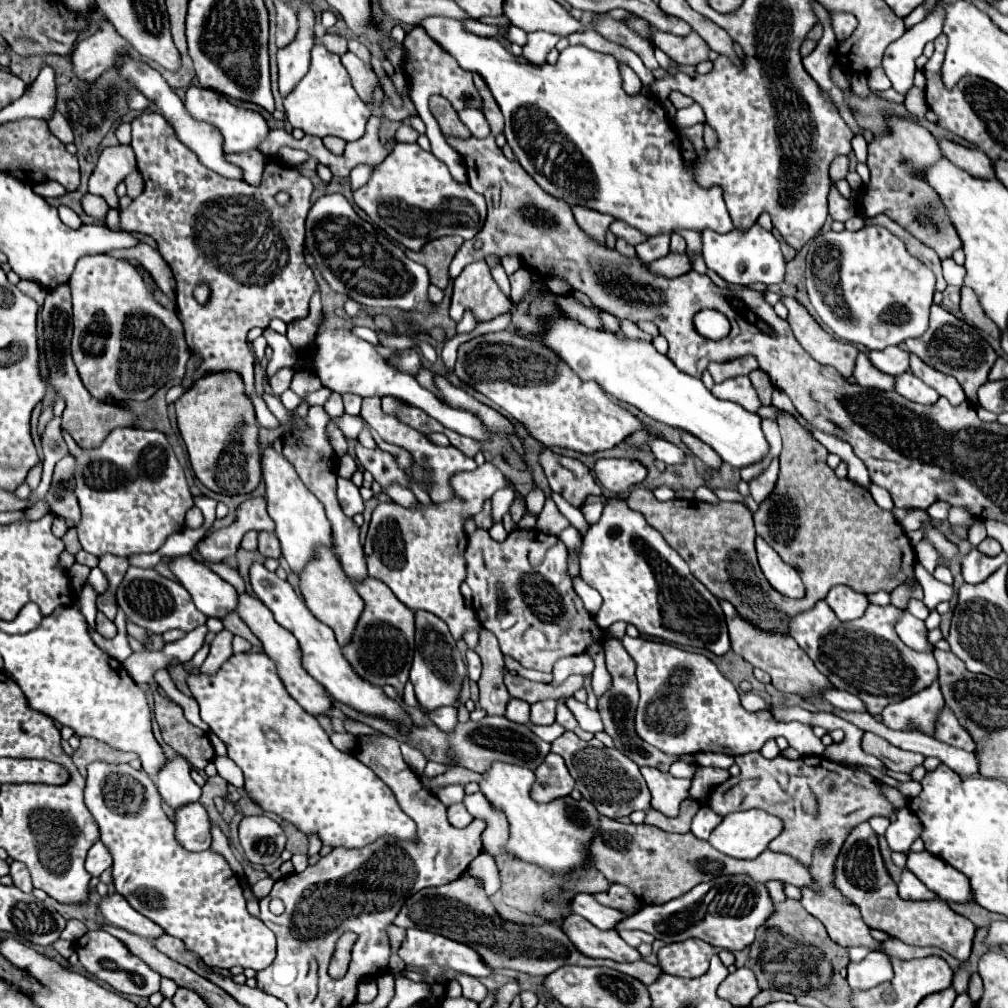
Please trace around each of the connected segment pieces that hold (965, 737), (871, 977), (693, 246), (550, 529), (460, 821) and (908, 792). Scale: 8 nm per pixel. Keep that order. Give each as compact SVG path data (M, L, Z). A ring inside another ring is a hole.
M943 705L941 713L937 715L937 723L935 723L935 739L953 745L953 747L961 747L965 751L975 751L975 741L971 739L971 735L959 725L959 721L955 719L953 711L949 707Z
M869 953L859 963L849 963L849 985L851 989L871 989L893 977L891 961L883 953Z
M686 229L678 231L678 234L680 234L686 240L687 244L686 252L689 256L690 263L692 264L694 256L696 254L701 255L702 249L701 234L697 231Z
M547 499L543 511L537 517L537 529L547 535L559 535L567 527L569 527L569 521L559 513L553 499Z
M455 803L455 805L447 807L447 817L453 827L467 827L473 821L471 813L463 807L463 803Z
M911 780L901 782L898 789L905 797L914 798L921 792L922 786L920 782Z

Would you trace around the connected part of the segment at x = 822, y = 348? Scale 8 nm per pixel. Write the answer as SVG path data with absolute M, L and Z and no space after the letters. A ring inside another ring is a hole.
M783 297L781 301L789 309L787 321L789 321L789 325L791 325L793 333L795 333L797 341L803 345L803 349L817 363L835 367L845 379L851 377L859 351L853 345L843 343L843 341L835 341L829 333L825 333L813 321L813 317L807 313L807 309L801 303L797 303L795 299Z

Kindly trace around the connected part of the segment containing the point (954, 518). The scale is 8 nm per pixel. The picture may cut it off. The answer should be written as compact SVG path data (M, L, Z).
M951 507L951 509L949 509L949 515L947 515L947 521L949 521L951 525L961 525L961 523L971 525L971 523L975 523L977 519L975 519L971 513L967 513L965 509L961 509L961 507Z

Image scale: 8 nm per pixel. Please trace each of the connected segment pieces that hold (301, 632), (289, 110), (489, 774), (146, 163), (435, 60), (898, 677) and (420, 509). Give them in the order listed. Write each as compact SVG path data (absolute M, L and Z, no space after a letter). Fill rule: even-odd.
M253 563L249 567L249 581L251 581L253 593L257 595L257 599L261 599L271 609L271 613L275 615L275 621L281 627L285 627L289 633L293 633L295 639L299 641L301 665L305 667L305 671L309 671L309 675L313 679L317 679L337 701L341 701L345 705L351 705L361 713L391 719L391 721L399 723L403 731L411 727L411 717L399 707L397 701L387 699L381 687L375 687L375 685L363 681L359 675L355 675L351 665L343 659L341 647L335 641L335 635L333 635L331 627L323 625L319 619L313 617L313 613L307 609L303 599L293 591L293 587L287 581L283 581L275 573L267 571L265 565L261 565L261 563Z
M321 43L313 45L309 73L283 99L283 105L289 123L295 129L301 129L305 135L315 135L315 137L335 135L347 143L357 141L365 133L365 125L371 111L353 89L349 73L341 65L339 55L327 51Z
M497 761L491 763L491 767L483 773L483 779L479 781L481 793L487 795L487 801L493 807L501 809L509 821L509 839L505 843L505 851L557 873L569 873L583 865L589 865L591 861L587 859L587 845L593 833L599 829L597 809L585 799L575 801L571 797L555 799L547 805L535 803L529 797L533 783L535 775L531 769Z
M145 111L137 119L131 121L133 141L131 147L137 157L137 169L145 179L143 193L133 199L133 203L121 211L119 231L127 233L143 233L155 239L157 251L171 267L177 281L177 315L185 329L185 339L193 355L201 361L197 371L193 373L193 381L201 379L209 373L219 371L235 371L241 375L245 383L245 395L251 399L255 407L255 415L259 425L267 429L279 427L275 415L267 409L263 399L257 395L253 385L253 365L255 353L251 353L247 345L247 333L253 327L267 327L271 319L281 319L291 323L295 319L303 319L309 313L309 299L317 289L317 281L313 271L305 263L303 247L305 247L305 217L311 207L313 183L301 171L287 167L283 163L273 163L273 185L261 183L257 187L247 185L243 179L227 179L217 175L215 171L203 167L197 155L179 143L173 127L157 113ZM285 191L289 195L287 205L275 203L275 195ZM197 281L205 281L211 287L211 299L207 305L195 303L193 289Z
M413 27L407 35L405 35L405 41L403 41L403 47L407 47L407 63L403 65L403 73L405 73L405 79L409 83L409 97L411 101L415 103L417 111L419 111L419 117L423 119L426 126L426 135L431 141L431 153L447 163L451 175L459 181L467 181L467 171L465 171L465 165L463 165L463 159L461 155L453 153L453 149L447 145L447 141L443 139L441 131L439 131L439 126L436 119L433 117L429 109L429 99L431 95L443 95L445 99L451 101L451 105L455 107L455 111L461 111L463 107L475 107L479 109L479 93L473 85L473 75L463 71L457 61L447 55L425 31L423 27ZM441 83L441 85L439 85ZM463 83L465 83L465 93L463 93Z
M825 601L795 615L787 627L797 645L811 657L815 667L843 691L867 703L867 713L877 715L885 705L907 699L937 679L937 663L931 651L913 651L895 635L895 621L901 611L893 605L869 605L863 617L839 621Z
M485 461L481 467L477 467L471 473L455 473L451 477L451 489L453 489L453 499L445 503L431 503L423 505L417 503L413 509L407 509L397 503L379 503L373 511L373 519L369 525L369 533L363 545L365 559L367 559L367 573L369 577L381 579L389 589L395 593L395 597L407 605L409 609L425 609L443 619L449 625L451 635L459 641L465 629L481 629L477 617L473 611L465 609L463 595L459 591L461 583L465 581L465 547L467 547L467 533L465 533L465 521L479 513L485 499L489 499L497 489L505 487L505 475L489 461Z

